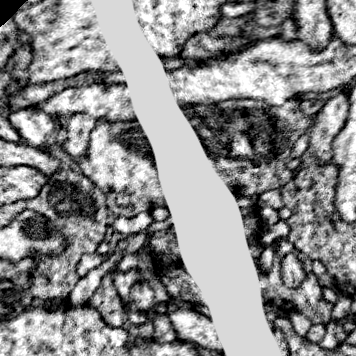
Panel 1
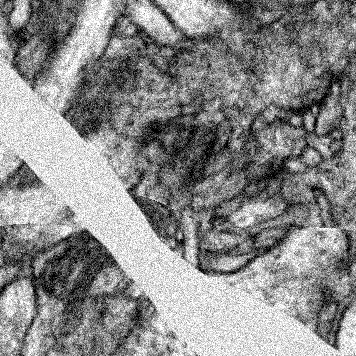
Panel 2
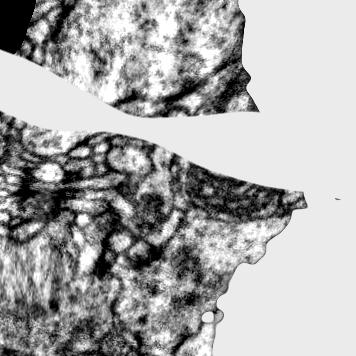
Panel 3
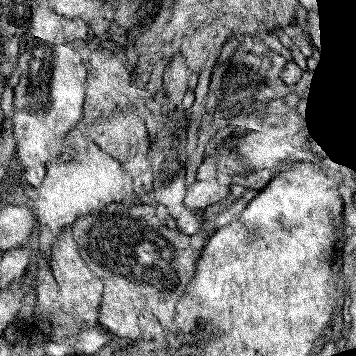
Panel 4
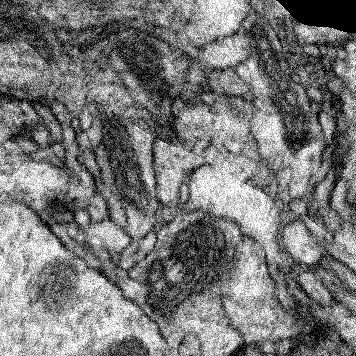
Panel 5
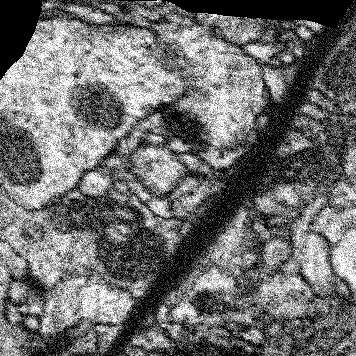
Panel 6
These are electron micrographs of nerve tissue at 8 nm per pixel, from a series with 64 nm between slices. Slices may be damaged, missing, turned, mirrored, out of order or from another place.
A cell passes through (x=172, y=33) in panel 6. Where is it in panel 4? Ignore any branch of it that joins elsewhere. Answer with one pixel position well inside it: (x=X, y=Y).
(x=279, y=130)

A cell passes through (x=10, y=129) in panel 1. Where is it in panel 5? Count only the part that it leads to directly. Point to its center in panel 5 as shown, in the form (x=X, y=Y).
(x=315, y=289)

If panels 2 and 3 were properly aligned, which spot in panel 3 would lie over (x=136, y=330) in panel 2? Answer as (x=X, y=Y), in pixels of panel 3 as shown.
(x=199, y=65)

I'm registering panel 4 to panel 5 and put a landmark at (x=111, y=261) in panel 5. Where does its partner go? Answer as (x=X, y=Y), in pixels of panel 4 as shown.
(x=203, y=221)

